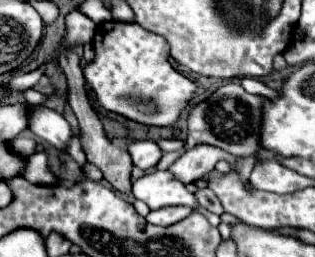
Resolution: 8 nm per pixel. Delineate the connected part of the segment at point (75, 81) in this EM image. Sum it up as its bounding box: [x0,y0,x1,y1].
[57,50,133,194]

